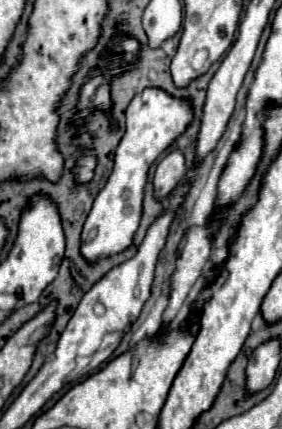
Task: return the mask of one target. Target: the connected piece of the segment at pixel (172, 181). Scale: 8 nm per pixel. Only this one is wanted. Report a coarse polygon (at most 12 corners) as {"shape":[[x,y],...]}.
{"shape":[[173,151],[153,175],[155,199],[169,197],[183,177],[185,159]]}

